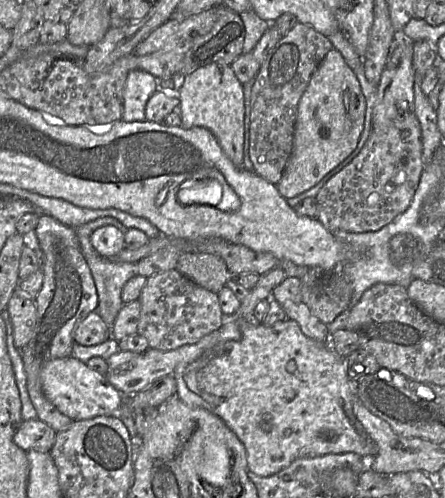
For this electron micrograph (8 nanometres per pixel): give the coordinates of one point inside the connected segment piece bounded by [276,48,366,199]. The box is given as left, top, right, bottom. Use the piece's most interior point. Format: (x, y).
(330, 117)

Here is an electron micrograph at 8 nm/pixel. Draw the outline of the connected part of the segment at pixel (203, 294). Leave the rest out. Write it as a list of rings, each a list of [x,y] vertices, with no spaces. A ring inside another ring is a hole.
[[[176,269],[147,278],[139,300],[141,313],[137,333],[147,339],[150,348],[161,351],[194,344],[219,329],[226,319],[218,294],[196,285]]]

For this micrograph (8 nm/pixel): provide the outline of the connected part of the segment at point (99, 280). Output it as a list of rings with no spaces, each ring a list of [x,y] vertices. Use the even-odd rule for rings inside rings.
[[[79,236],[79,242],[99,296],[96,312],[110,329],[111,337],[114,335],[116,318],[124,305],[123,287],[129,279],[138,275],[137,265],[133,262],[115,262],[111,258],[102,257],[92,246],[89,237]]]

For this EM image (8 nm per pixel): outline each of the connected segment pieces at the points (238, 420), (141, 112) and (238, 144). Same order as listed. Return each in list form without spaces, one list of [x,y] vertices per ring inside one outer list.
[[[288,318],[271,326],[255,323],[253,320],[241,320],[240,330],[242,336],[239,340],[226,341],[214,346],[193,362],[179,366],[172,375],[177,384],[175,395],[179,399],[189,406],[201,407],[217,415],[237,435],[246,449],[248,470],[257,475],[268,476],[279,472],[300,457],[316,457],[330,453],[351,452],[367,460],[377,454],[376,444],[353,412],[353,402],[358,399],[357,381],[349,378],[345,358],[339,356],[329,343],[320,343],[307,337],[298,323]]]
[[[132,70],[128,73],[123,93],[123,121],[146,121],[145,107],[158,89],[158,81],[152,74],[143,70]]]
[[[211,63],[180,79],[179,106],[181,126],[203,127],[216,137],[224,154],[238,168],[244,168],[244,98],[243,86],[230,65]]]

